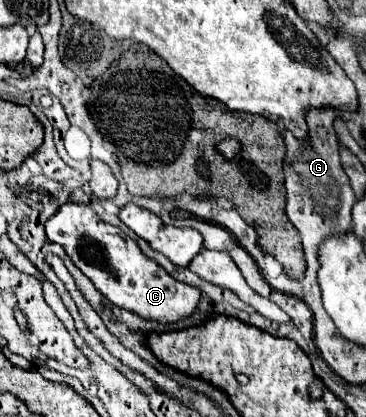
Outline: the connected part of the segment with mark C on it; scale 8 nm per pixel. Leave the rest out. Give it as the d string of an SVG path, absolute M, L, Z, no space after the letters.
M71 202L59 208L59 212L47 220L45 232L51 242L61 244L69 252L69 258L75 262L75 266L107 300L119 308L135 312L145 320L173 324L191 316L201 302L203 292L199 288L169 276L163 266L141 252L133 238L129 238L121 228L97 218L97 214L85 204Z

